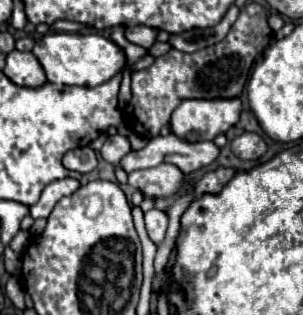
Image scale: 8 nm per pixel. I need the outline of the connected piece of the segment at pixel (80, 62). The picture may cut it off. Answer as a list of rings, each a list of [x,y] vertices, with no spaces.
[[[52,32],[42,36],[34,44],[34,56],[42,64],[48,82],[68,84],[68,86],[98,86],[110,80],[124,64],[124,52],[108,38],[100,34],[68,34],[68,32]]]

